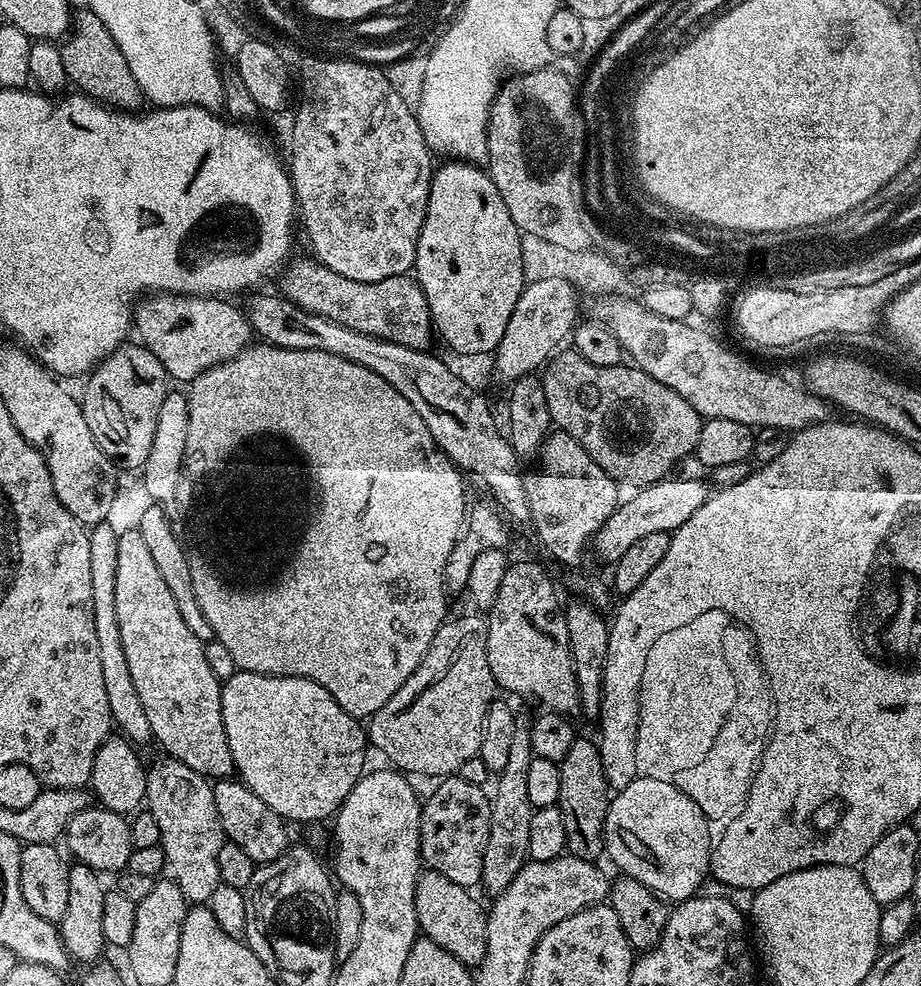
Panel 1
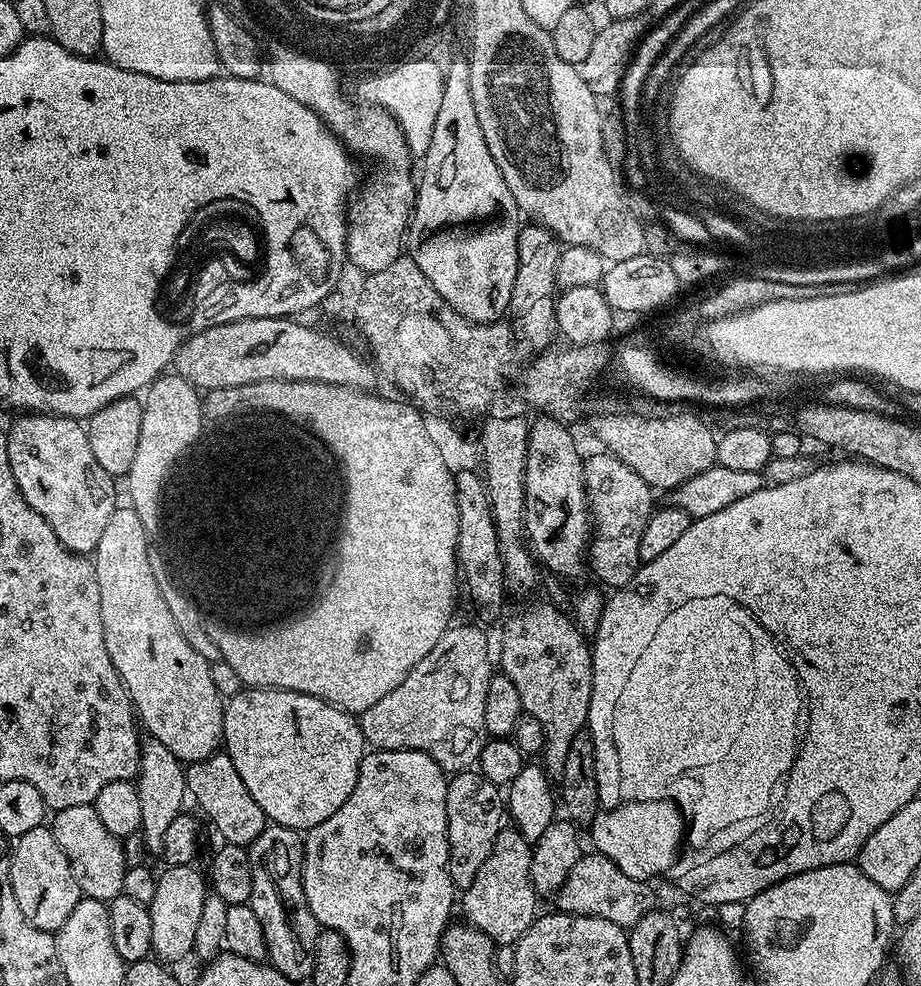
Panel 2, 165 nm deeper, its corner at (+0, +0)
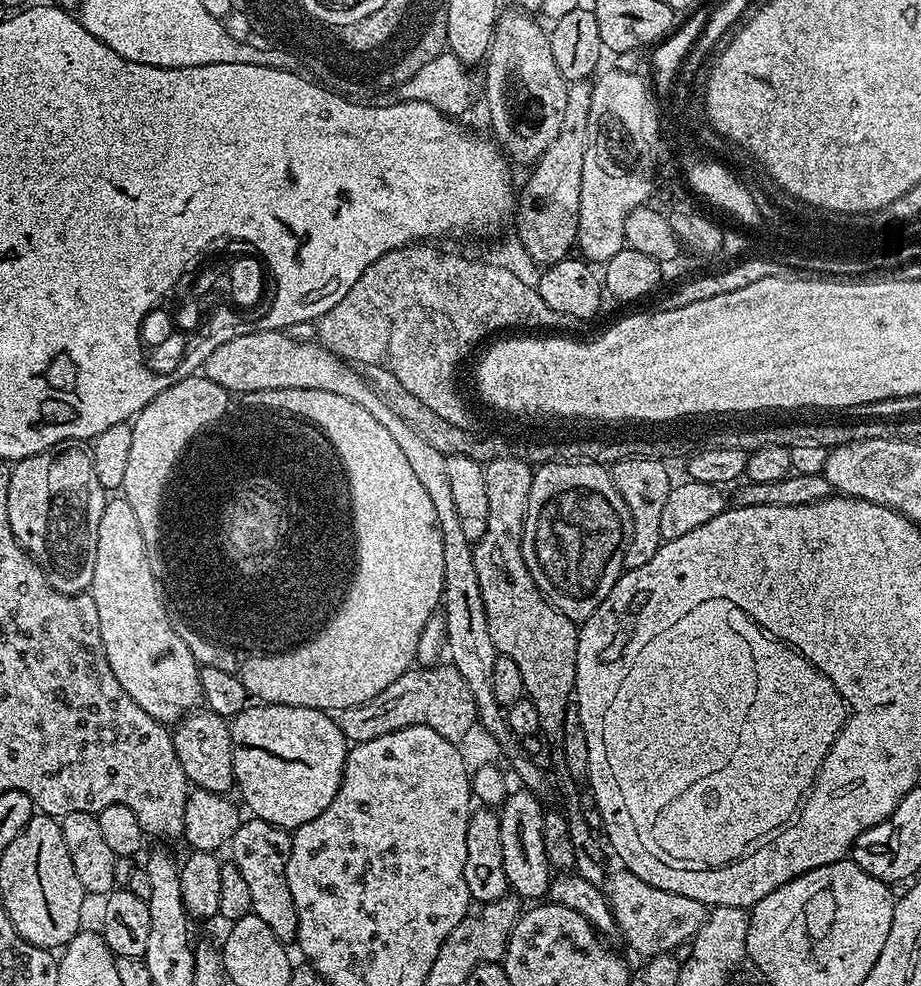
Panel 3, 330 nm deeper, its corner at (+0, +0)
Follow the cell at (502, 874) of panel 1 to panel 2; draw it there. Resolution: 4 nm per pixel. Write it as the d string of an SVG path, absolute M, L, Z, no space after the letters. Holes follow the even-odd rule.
M514 826L501 827L486 862L482 862L482 870L478 870L474 882L470 882L470 886L463 889L463 919L482 930L482 934L490 937L497 946L515 945L538 915L538 897L530 878L531 861L530 841L522 838L522 834Z

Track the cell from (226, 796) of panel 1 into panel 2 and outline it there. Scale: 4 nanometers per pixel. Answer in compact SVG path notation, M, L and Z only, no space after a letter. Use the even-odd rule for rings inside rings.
M226 752L216 753L202 762L189 765L185 769L185 776L191 799L194 798L203 812L208 814L225 843L249 847L262 834L262 830L267 828L265 812L251 797L250 790L246 789L246 784Z

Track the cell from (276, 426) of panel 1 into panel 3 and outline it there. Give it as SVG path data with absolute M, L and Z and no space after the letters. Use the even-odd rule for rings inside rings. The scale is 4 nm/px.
M194 374L184 375L182 382L174 382L174 386L165 384L162 394L158 394L158 398L154 398L148 403L131 421L134 439L130 441L130 459L126 462L126 478L124 479L122 495L126 502L130 502L134 514L138 518L138 527L142 529L142 538L146 542L148 561L154 578L160 576L160 580L164 580L164 584L168 584L168 592L172 592L172 600L176 600L176 604L180 604L180 608L184 608L183 619L197 632L215 644L231 648L241 657L249 656L248 661L245 659L239 665L238 675L242 686L246 686L249 697L253 701L261 704L281 704L282 706L306 706L329 714L339 714L345 712L347 708L362 706L366 702L370 702L375 696L382 694L382 690L386 690L386 686L390 686L390 682L394 682L403 672L407 672L413 667L422 628L426 626L426 622L430 622L432 616L437 615L438 609L441 607L443 594L442 534L439 533L438 518L435 517L434 505L430 502L425 487L415 478L402 450L390 438L389 431L369 411L364 410L362 405L352 402L348 398L342 400L341 395L326 390L316 392L268 390L242 392L240 393L244 398L242 400L238 394L231 394L222 386L218 386L218 382L210 382L208 376L192 375Z

